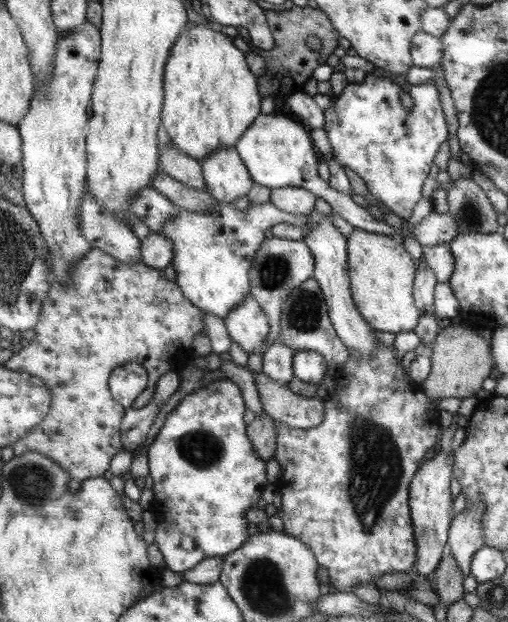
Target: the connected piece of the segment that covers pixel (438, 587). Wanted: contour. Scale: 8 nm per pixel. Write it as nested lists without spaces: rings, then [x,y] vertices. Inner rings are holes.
[[[445,556],[436,566],[434,572],[429,576],[433,592],[443,606],[449,606],[464,595],[462,582],[464,576],[459,573],[455,566],[455,560]]]

